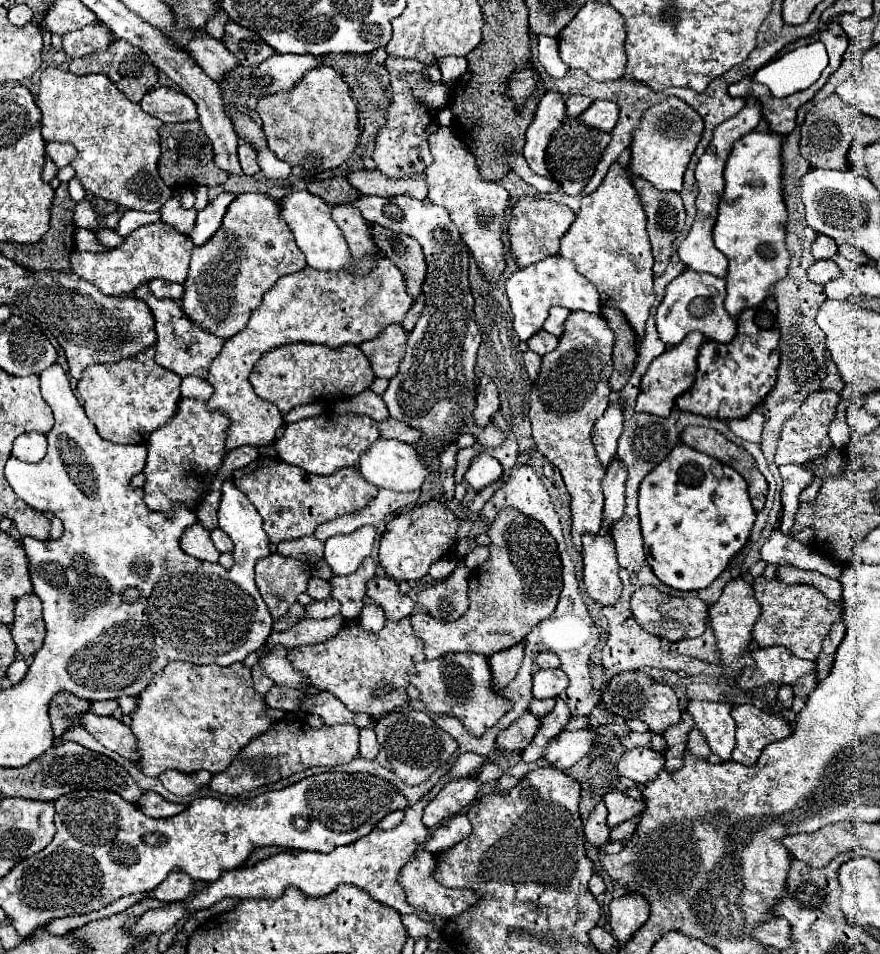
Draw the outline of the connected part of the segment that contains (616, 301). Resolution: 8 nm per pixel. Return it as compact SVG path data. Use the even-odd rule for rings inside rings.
M612 164L602 184L582 198L576 220L562 238L560 256L572 260L580 274L596 286L602 306L616 308L626 316L636 332L636 346L640 346L654 302L654 258L646 234L646 214L626 168Z

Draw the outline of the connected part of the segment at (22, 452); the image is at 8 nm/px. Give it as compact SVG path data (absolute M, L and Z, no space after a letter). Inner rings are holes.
M26 432L14 440L12 456L22 462L40 462L46 454L46 436L40 432Z

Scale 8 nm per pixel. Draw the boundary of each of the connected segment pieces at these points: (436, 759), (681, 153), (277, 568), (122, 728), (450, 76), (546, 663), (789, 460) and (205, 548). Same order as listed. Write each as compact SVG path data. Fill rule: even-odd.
M396 710L386 716L382 716L374 726L380 742L380 754L378 762L398 774L406 784L422 784L428 780L432 772L436 772L442 764L446 764L454 752L458 750L458 742L454 742L452 736L448 736L444 730L436 726L436 722L426 714L418 710Z
M668 96L664 102L648 108L640 118L638 128L632 132L630 166L628 166L630 172L648 180L662 192L666 190L680 192L682 176L686 172L690 156L694 154L702 138L702 128L704 128L702 118L676 96Z
M270 554L256 562L256 588L274 620L282 618L310 580L310 566L296 558Z
M92 710L84 712L80 718L80 724L106 748L118 752L120 756L128 760L136 760L136 738L132 730L116 720L114 716L98 716Z
M454 56L442 58L438 68L442 72L442 80L444 82L454 82L466 72L466 58L454 58Z
M540 652L540 654L536 654L534 662L536 662L540 668L560 668L560 660L558 660L556 654L552 654L552 652Z
M816 390L812 392L802 406L788 418L780 430L778 446L776 446L776 456L774 462L780 464L804 464L812 458L824 456L832 448L832 440L828 436L828 426L836 418L836 406L840 402L840 396L832 390Z
M198 522L194 526L190 526L184 536L182 536L182 550L198 560L208 560L208 562L218 562L218 550L214 548L212 540L210 540L210 532L206 528L202 528Z

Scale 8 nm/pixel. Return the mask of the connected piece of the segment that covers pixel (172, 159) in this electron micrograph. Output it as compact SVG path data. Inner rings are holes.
M184 122L184 124L164 124L160 128L160 144L162 156L158 162L160 178L170 188L196 188L196 186L216 186L228 180L228 172L220 170L214 164L214 152L208 138L204 138L204 130L200 122Z

